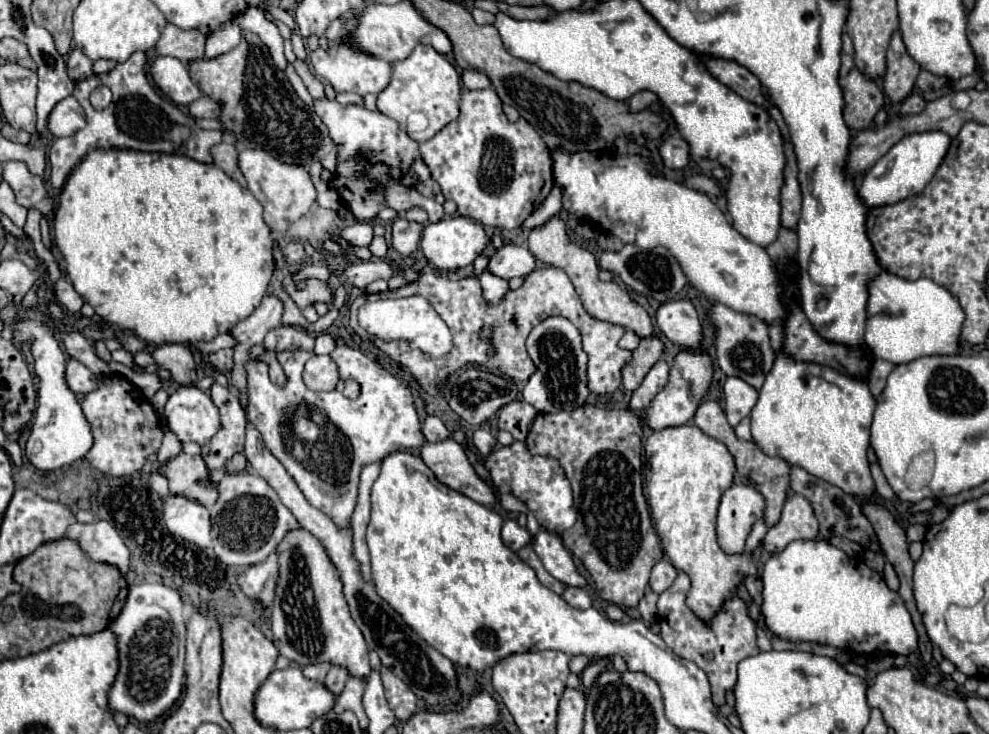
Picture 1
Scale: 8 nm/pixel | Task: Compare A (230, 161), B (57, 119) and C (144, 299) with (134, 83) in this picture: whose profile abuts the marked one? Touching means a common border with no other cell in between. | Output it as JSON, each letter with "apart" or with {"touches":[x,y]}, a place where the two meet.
{"A":{"touches":[212,147]},"B":{"touches":[84,118]},"C":{"touches":[133,150]}}

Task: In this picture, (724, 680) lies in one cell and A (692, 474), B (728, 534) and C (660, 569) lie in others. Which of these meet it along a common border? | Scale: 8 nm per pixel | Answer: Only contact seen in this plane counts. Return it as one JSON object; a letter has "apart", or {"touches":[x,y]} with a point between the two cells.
{"A":{"touches":[692,610]},"B":"apart","C":{"touches":[670,585]}}

